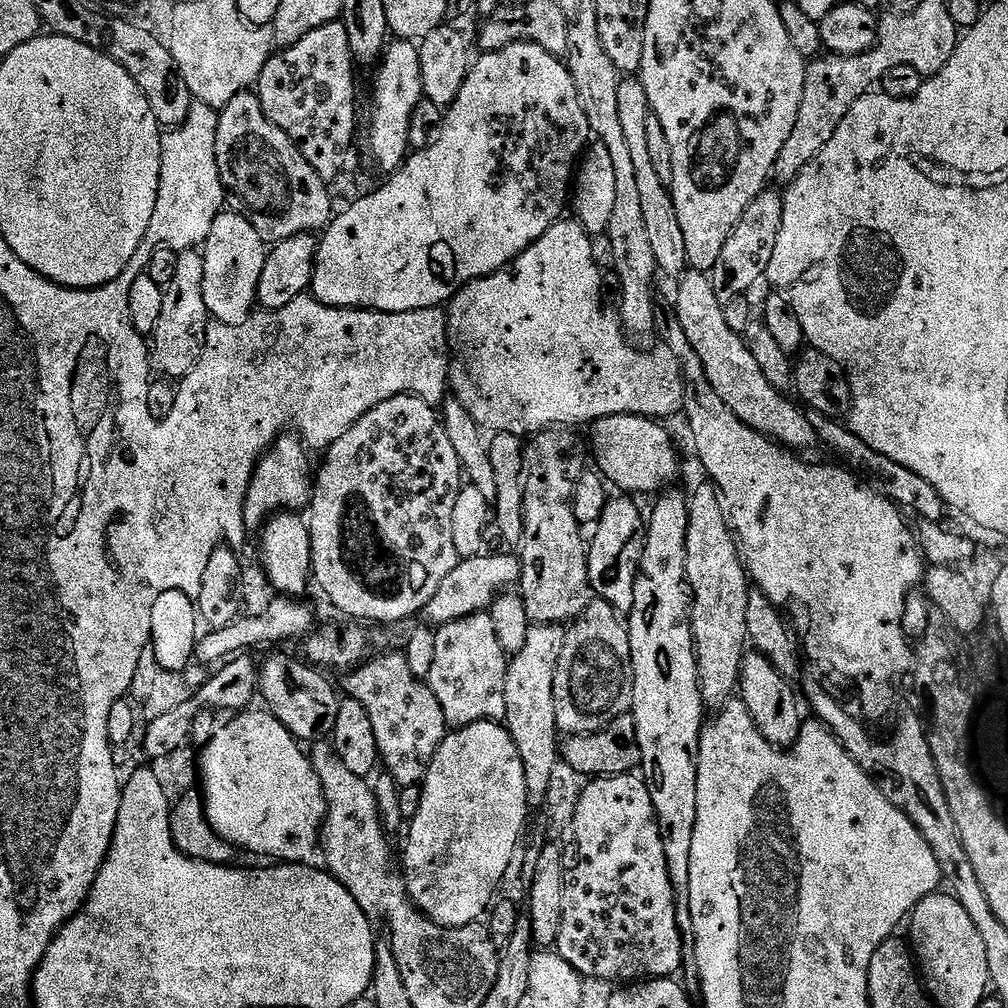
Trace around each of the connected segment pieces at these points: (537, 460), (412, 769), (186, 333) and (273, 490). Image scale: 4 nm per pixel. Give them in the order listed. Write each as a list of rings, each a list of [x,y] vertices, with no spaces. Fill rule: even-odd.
[[[545,430],[535,433],[527,441],[524,450],[524,542],[518,552],[518,559],[520,562],[520,583],[518,585],[518,594],[524,599],[524,605],[526,606],[526,614],[529,621],[532,624],[558,624],[561,626],[567,625],[569,622],[575,622],[585,615],[584,612],[588,608],[588,603],[594,600],[594,593],[592,590],[592,583],[588,577],[588,544],[580,537],[580,531],[582,531],[582,525],[576,520],[575,515],[572,512],[572,502],[575,498],[576,484],[579,482],[580,477],[586,472],[584,467],[584,450],[586,454],[586,448],[580,445],[580,440],[576,436],[571,436],[571,431],[568,430]]]
[[[388,652],[385,656],[373,655],[359,668],[347,673],[342,692],[349,700],[362,702],[370,722],[374,726],[374,738],[378,738],[378,750],[387,775],[395,778],[401,789],[423,785],[430,762],[443,742],[450,726],[444,717],[438,698],[423,679],[415,677],[405,653]]]
[[[197,250],[184,251],[177,255],[176,272],[172,282],[164,289],[161,317],[150,340],[149,367],[159,377],[171,380],[182,379],[203,354],[205,337],[210,323],[202,294],[202,279],[205,278],[203,255]]]
[[[279,435],[271,448],[260,457],[260,460],[256,464],[256,469],[253,470],[252,481],[249,484],[249,490],[245,498],[245,529],[263,529],[266,521],[277,514],[296,514],[301,511],[299,508],[307,509],[309,507],[312,498],[312,485],[314,483],[313,469],[308,469],[308,455],[310,455],[310,452],[299,435],[288,435]]]

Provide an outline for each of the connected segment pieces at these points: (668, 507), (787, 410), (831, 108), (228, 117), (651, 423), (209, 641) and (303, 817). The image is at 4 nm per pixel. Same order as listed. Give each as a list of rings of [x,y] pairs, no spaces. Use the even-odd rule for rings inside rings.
[[[665,491],[659,497],[661,500],[657,502],[652,516],[650,512],[647,517],[644,556],[640,560],[640,573],[636,575],[634,582],[634,606],[626,616],[628,641],[632,655],[630,720],[636,725],[634,744],[638,749],[638,764],[641,769],[644,767],[642,779],[650,790],[650,802],[654,802],[656,821],[660,827],[660,837],[662,838],[662,850],[666,854],[666,866],[670,874],[672,888],[676,891],[676,921],[680,927],[680,940],[684,944],[682,980],[687,991],[696,994],[700,990],[700,970],[696,957],[696,936],[692,932],[688,887],[690,886],[690,846],[694,846],[694,826],[698,818],[698,754],[700,753],[700,734],[706,727],[706,719],[704,720],[706,705],[700,689],[696,647],[692,637],[690,589],[686,574],[687,519],[690,500],[687,495],[684,497],[682,493],[672,491]]]
[[[689,270],[679,277],[676,288],[676,308],[674,315],[678,322],[682,322],[682,328],[686,330],[686,338],[690,338],[690,346],[694,346],[694,354],[702,358],[702,366],[706,370],[706,378],[710,386],[726,402],[726,406],[732,411],[747,428],[752,428],[756,432],[761,432],[768,439],[784,445],[794,452],[810,448],[817,443],[814,430],[808,426],[804,413],[800,408],[796,408],[788,399],[785,393],[780,392],[766,378],[758,362],[754,360],[754,354],[750,354],[748,343],[744,341],[743,335],[734,330],[730,330],[730,325],[726,323],[726,314],[724,313],[724,304],[714,294],[714,286],[711,279],[705,273],[695,270]]]
[[[826,54],[813,59],[807,65],[803,102],[799,107],[799,118],[795,123],[794,134],[787,139],[774,169],[775,177],[779,177],[785,184],[796,180],[800,172],[829,144],[830,138],[837,132],[839,125],[838,106],[832,101],[832,75],[834,75],[832,67],[836,62],[835,55]]]
[[[252,90],[239,92],[230,98],[226,107],[219,109],[219,114],[216,157],[227,207],[246,218],[269,245],[281,244],[295,236],[316,234],[327,228],[334,215],[329,185],[312,169],[310,162],[306,162],[299,146],[277,124],[270,122],[270,118],[266,118],[259,95]]]
[[[612,415],[593,423],[590,450],[594,452],[597,471],[619,491],[635,495],[659,493],[677,476],[678,454],[669,434],[659,424],[651,417],[636,415]]]
[[[276,598],[272,601],[270,614],[262,616],[248,614],[225,628],[209,631],[207,633],[209,636],[201,635],[196,642],[195,663],[219,665],[225,658],[235,657],[248,650],[251,644],[260,644],[263,640],[269,640],[272,644],[278,643],[279,640],[303,641],[313,631],[317,621],[315,622],[316,616],[312,613],[311,606],[300,603],[304,602],[297,602],[292,598]]]
[[[245,710],[232,720],[224,729],[221,727],[215,733],[215,736],[202,749],[202,755],[198,760],[198,768],[202,773],[202,784],[204,780],[204,788],[202,787],[202,799],[204,801],[204,812],[208,815],[208,824],[217,835],[228,841],[233,849],[240,850],[245,848],[248,852],[253,852],[256,856],[269,856],[272,862],[304,862],[309,859],[308,853],[317,851],[320,842],[320,829],[324,826],[324,815],[328,813],[326,806],[326,798],[324,797],[326,788],[322,783],[322,776],[312,769],[312,764],[308,761],[308,756],[303,752],[301,745],[296,737],[292,736],[286,730],[286,726],[282,726],[282,722],[278,722],[278,718],[274,718],[271,712],[267,710],[259,710],[260,712],[252,712],[253,710]]]

